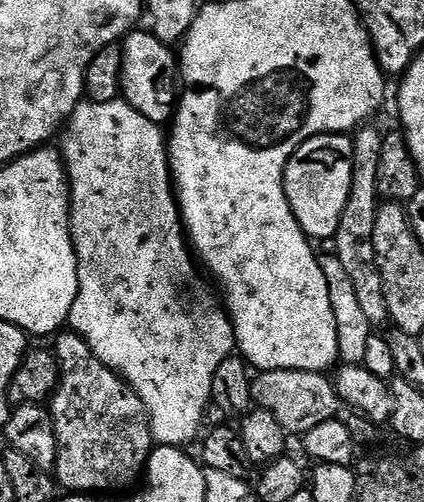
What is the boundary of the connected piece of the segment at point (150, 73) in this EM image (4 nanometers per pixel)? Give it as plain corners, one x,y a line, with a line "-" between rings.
136,28
122,39
121,51
123,53
123,71
121,72
121,98
128,102
141,116
149,116
153,124
166,127
175,117
175,108
181,93
181,79
179,76
179,63
177,54
172,47
166,46
157,36
151,34
150,29

